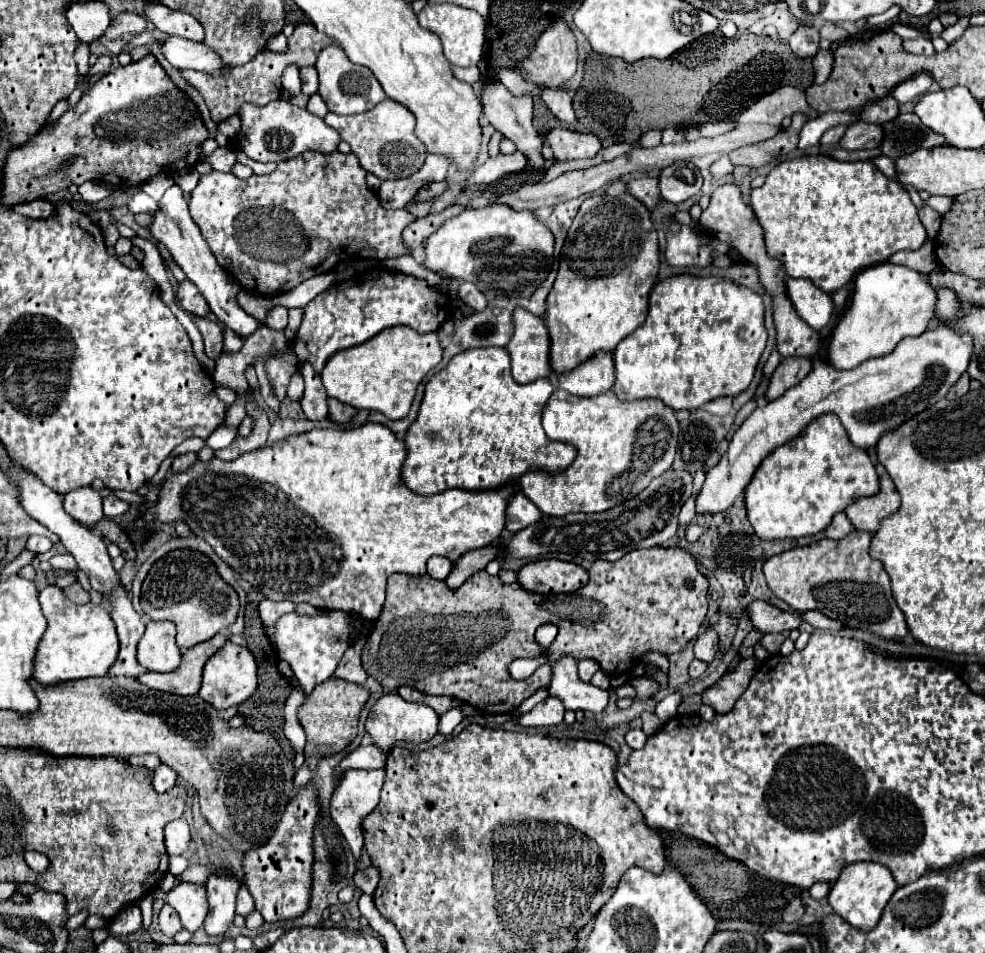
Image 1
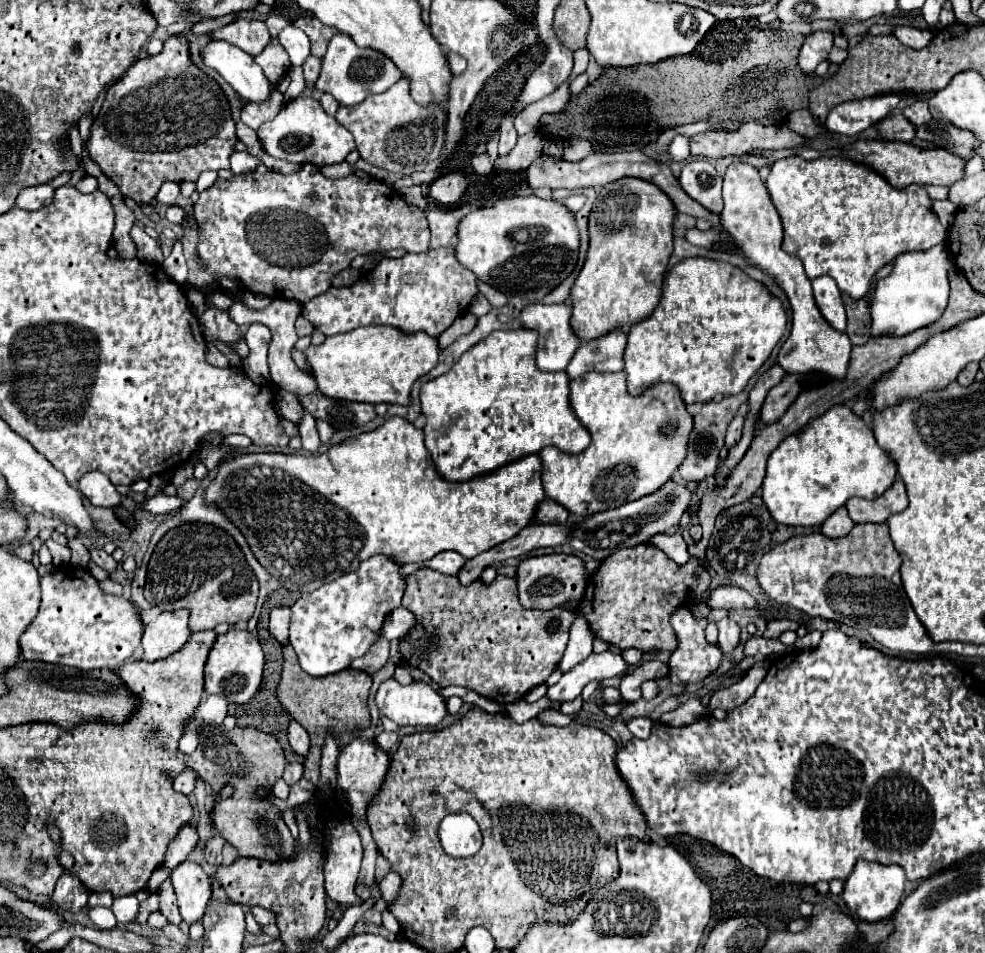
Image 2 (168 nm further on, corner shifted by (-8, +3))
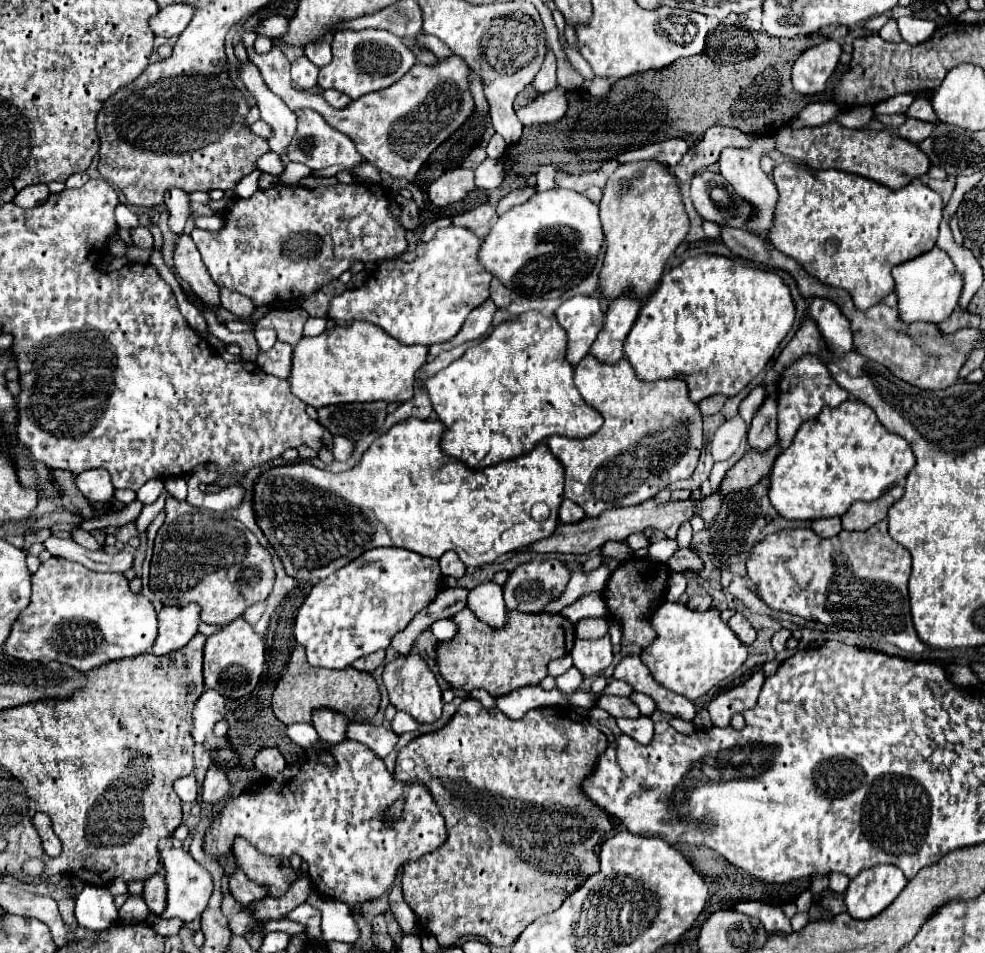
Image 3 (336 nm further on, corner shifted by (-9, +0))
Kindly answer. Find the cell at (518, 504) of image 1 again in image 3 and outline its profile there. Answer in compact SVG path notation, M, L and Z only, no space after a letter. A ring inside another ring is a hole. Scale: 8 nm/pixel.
M563 499L561 507L559 507L559 521L561 523L575 523L583 517L585 517L585 513L577 503L571 503L569 499Z

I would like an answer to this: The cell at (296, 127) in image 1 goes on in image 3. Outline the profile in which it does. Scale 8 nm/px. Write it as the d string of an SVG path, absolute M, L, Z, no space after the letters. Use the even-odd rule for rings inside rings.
M297 109L295 115L297 115L297 129L287 147L289 161L303 163L303 165L311 167L313 171L319 171L319 169L331 167L331 165L343 165L349 169L363 161L363 157L357 153L353 141L347 135L343 135L341 131L333 129L327 121L323 121L319 113L311 111L311 109Z

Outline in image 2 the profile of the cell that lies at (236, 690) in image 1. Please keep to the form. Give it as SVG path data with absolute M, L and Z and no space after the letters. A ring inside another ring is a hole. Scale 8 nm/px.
M230 628L226 634L218 634L218 640L214 642L208 654L204 668L204 690L208 694L222 696L228 702L244 704L256 694L262 682L262 668L264 668L264 652L258 638L248 630Z

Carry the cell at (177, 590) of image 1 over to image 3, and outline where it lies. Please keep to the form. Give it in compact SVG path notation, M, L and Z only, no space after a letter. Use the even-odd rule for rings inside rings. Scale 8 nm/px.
M167 495L165 511L167 519L155 537L149 573L149 587L163 605L181 607L187 603L199 603L203 623L229 625L231 621L241 617L247 607L269 597L275 581L271 555L259 545L257 537L241 521L235 521L225 513L217 513L211 509L197 509L185 501L177 501L171 495Z

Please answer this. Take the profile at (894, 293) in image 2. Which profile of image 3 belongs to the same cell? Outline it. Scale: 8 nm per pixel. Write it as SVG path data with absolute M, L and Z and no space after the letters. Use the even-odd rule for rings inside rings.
M933 247L931 251L905 261L901 265L893 267L893 279L895 279L895 293L897 293L897 309L899 319L903 323L915 323L915 321L927 321L927 323L941 323L951 315L959 301L961 291L961 277L953 267L953 261L945 251L939 247Z

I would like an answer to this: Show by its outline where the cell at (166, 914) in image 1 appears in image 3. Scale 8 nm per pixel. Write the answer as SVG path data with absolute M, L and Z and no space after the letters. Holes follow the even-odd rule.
M153 875L145 881L145 895L143 895L147 907L155 915L163 915L167 909L167 885L165 879L159 875Z

